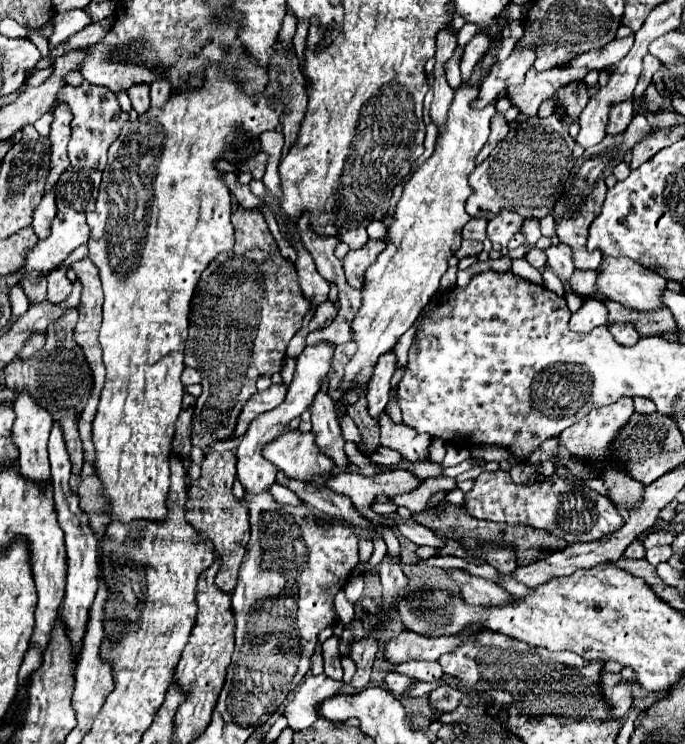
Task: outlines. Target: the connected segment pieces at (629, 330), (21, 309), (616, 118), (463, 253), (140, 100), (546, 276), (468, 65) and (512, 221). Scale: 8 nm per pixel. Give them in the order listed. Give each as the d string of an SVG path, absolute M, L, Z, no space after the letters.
M616 323L616 325L612 325L612 331L610 333L614 335L614 339L620 345L634 345L640 337L636 333L636 329L632 325L628 325L628 323Z
M14 285L14 289L8 289L8 297L10 297L10 305L12 305L12 317L16 319L16 317L20 317L22 313L26 313L26 309L28 309L28 297L26 297L26 293L22 291L22 287L18 287L18 285Z
M626 99L626 101L618 101L618 105L610 107L610 123L608 123L608 133L620 133L628 127L630 119L634 113L634 99Z
M464 241L462 247L454 255L458 259L462 259L462 257L468 257L468 255L478 255L480 251L482 251L482 243L478 243L478 241Z
M132 85L126 93L132 101L132 107L138 111L138 113L144 113L148 107L150 107L150 95L148 95L148 85Z
M546 269L544 273L542 274L543 280L544 280L544 286L554 291L558 296L564 297L566 291L564 288L564 284L562 281L553 273L552 270Z
M485 34L475 35L465 46L460 63L462 80L470 78L474 66L489 48L490 42Z
M502 211L488 221L488 239L502 247L508 245L510 237L522 227L522 217L514 211Z

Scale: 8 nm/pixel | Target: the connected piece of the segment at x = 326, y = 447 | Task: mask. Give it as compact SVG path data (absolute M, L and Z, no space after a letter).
M324 383L322 389L318 391L318 395L314 397L314 403L312 403L312 409L310 409L310 413L312 413L312 435L316 439L320 453L334 459L334 463L342 471L348 471L348 467L352 463L344 453L346 441L342 437L342 429L340 429L336 413L334 413L334 401L326 395L326 389L328 387Z

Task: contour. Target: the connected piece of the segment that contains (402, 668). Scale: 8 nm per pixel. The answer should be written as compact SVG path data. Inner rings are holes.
M408 661L408 663L400 663L398 667L394 667L394 671L406 673L420 681L438 681L444 675L438 661Z

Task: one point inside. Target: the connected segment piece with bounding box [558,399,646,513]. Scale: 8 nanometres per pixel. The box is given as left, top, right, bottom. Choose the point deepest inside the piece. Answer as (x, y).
(590, 441)

